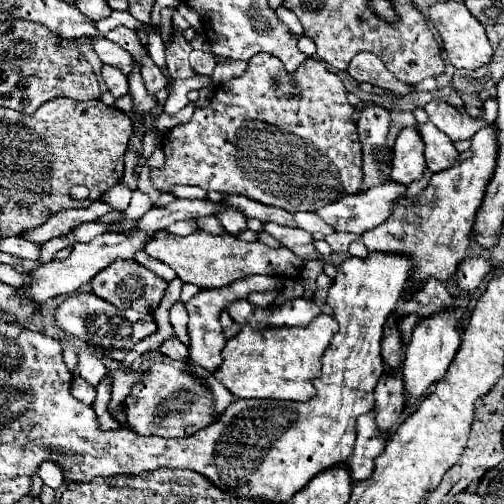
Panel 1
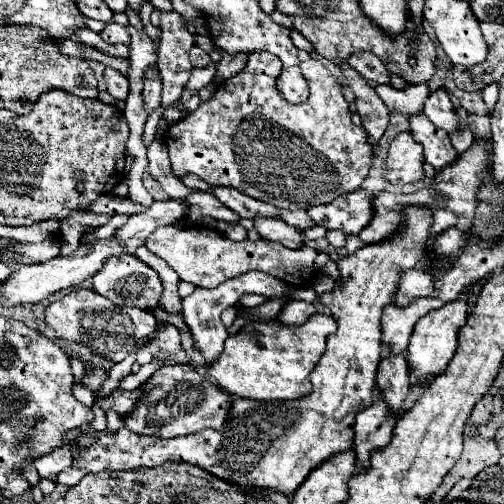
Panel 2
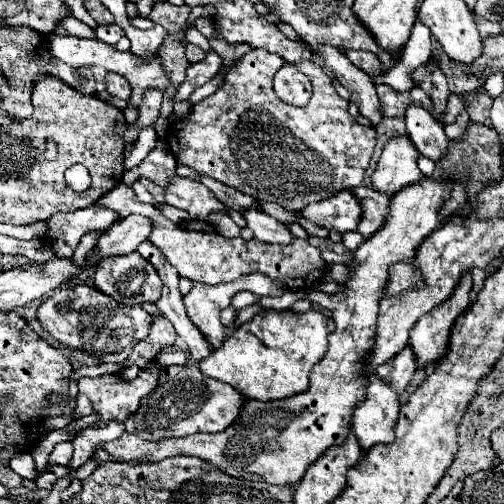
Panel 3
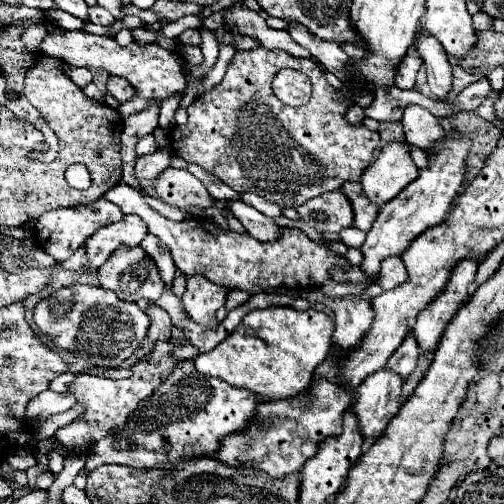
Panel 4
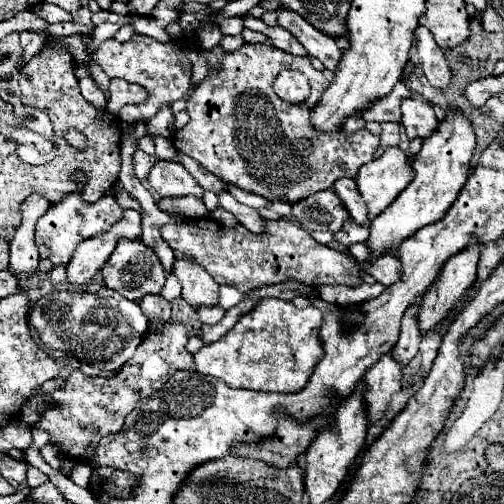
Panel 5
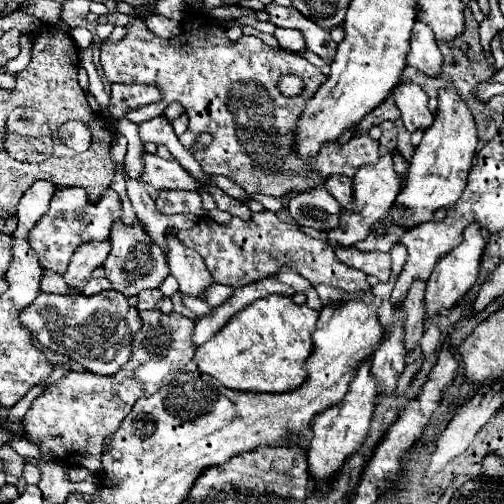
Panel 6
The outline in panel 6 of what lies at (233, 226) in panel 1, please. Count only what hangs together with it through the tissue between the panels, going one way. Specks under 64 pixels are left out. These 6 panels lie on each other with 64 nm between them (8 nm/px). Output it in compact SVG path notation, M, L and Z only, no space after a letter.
M144 154L142 180L156 190L200 190L178 160L162 160L156 154Z

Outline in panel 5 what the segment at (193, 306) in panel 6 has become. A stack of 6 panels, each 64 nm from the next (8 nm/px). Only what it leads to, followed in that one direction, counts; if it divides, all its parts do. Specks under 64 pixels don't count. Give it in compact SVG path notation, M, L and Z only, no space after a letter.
M220 306L202 308L202 310L198 312L198 316L200 316L200 322L202 322L202 324L216 324L216 322L220 322L220 320L224 318L224 308L220 308Z

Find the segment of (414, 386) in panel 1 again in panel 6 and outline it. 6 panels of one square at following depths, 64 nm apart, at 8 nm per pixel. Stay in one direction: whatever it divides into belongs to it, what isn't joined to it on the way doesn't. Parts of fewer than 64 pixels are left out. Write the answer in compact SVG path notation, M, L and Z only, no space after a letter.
M474 224L474 226L466 228L464 242L438 260L438 264L436 264L430 280L426 284L426 318L432 318L432 316L440 314L440 310L454 306L460 298L466 296L466 292L474 286L474 282L478 278L478 270L480 270L484 246L486 246L484 234Z

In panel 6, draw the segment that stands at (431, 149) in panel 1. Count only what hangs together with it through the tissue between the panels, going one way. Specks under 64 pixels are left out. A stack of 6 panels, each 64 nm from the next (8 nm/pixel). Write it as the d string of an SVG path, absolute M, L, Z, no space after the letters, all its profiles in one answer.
M414 82L398 84L392 90L392 98L398 110L402 112L402 124L408 132L426 130L432 124L434 114L428 108L428 96L418 84Z

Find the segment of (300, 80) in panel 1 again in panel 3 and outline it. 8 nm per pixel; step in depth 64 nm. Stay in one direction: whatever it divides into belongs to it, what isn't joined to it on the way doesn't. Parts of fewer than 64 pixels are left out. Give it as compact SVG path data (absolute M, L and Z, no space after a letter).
M262 48L250 50L226 76L218 92L192 106L190 114L174 125L177 142L168 142L172 156L178 164L196 170L202 176L228 184L256 200L276 202L286 210L300 212L312 202L326 200L336 192L362 186L364 174L370 166L370 158L376 146L376 130L360 126L348 112L348 102L338 96L332 86L330 74L316 62L300 62L298 70L312 82L312 98L306 106L296 108L284 104L272 90L274 74L284 66L284 60L276 54L268 54Z

